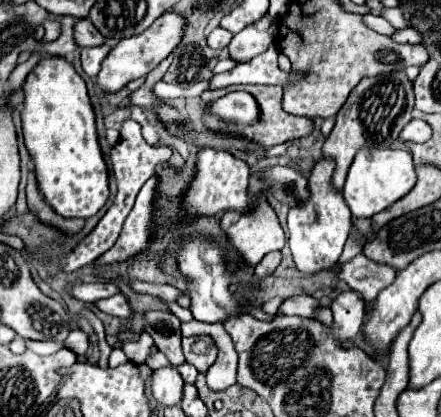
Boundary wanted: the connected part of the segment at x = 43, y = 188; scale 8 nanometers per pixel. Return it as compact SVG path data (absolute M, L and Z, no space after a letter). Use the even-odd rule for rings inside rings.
M48 57L38 63L38 67L24 81L24 109L22 109L22 135L24 145L34 161L34 173L38 189L44 201L64 219L72 217L92 217L110 199L108 189L108 167L100 151L96 133L96 115L86 91L84 79L74 71L74 65L62 57Z

